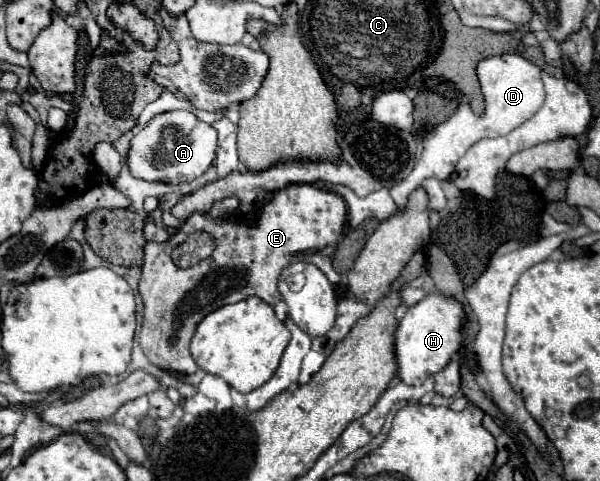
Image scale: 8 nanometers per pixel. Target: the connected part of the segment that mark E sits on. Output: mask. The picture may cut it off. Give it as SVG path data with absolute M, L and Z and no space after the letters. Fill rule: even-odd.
M297 185L281 189L263 207L255 227L239 223L233 209L239 207L235 197L215 203L207 213L191 215L185 225L165 243L147 243L141 265L139 293L145 305L143 329L139 343L143 353L159 369L177 373L195 373L197 363L189 353L189 341L197 323L211 311L247 299L251 295L261 297L269 305L281 301L277 291L277 279L289 265L295 253L319 251L331 255L347 223L347 205L341 195L319 189L317 185ZM193 231L207 231L215 239L215 251L189 269L181 269L173 263L171 251L181 245Z

